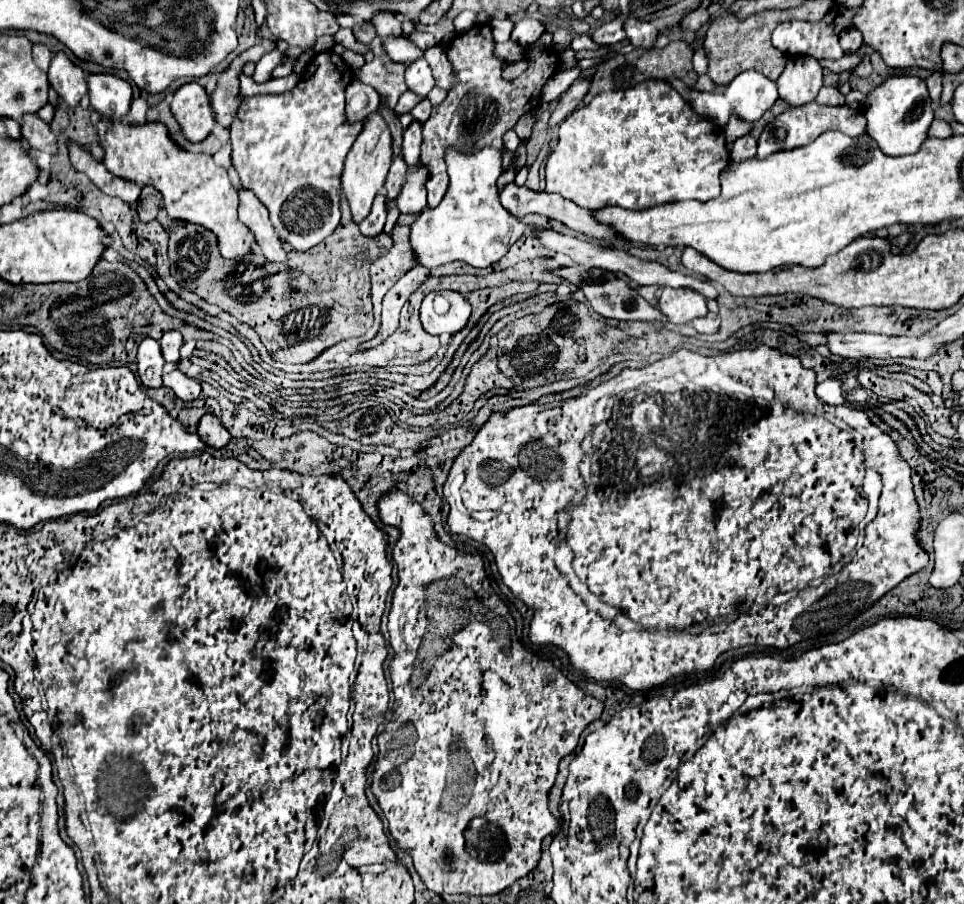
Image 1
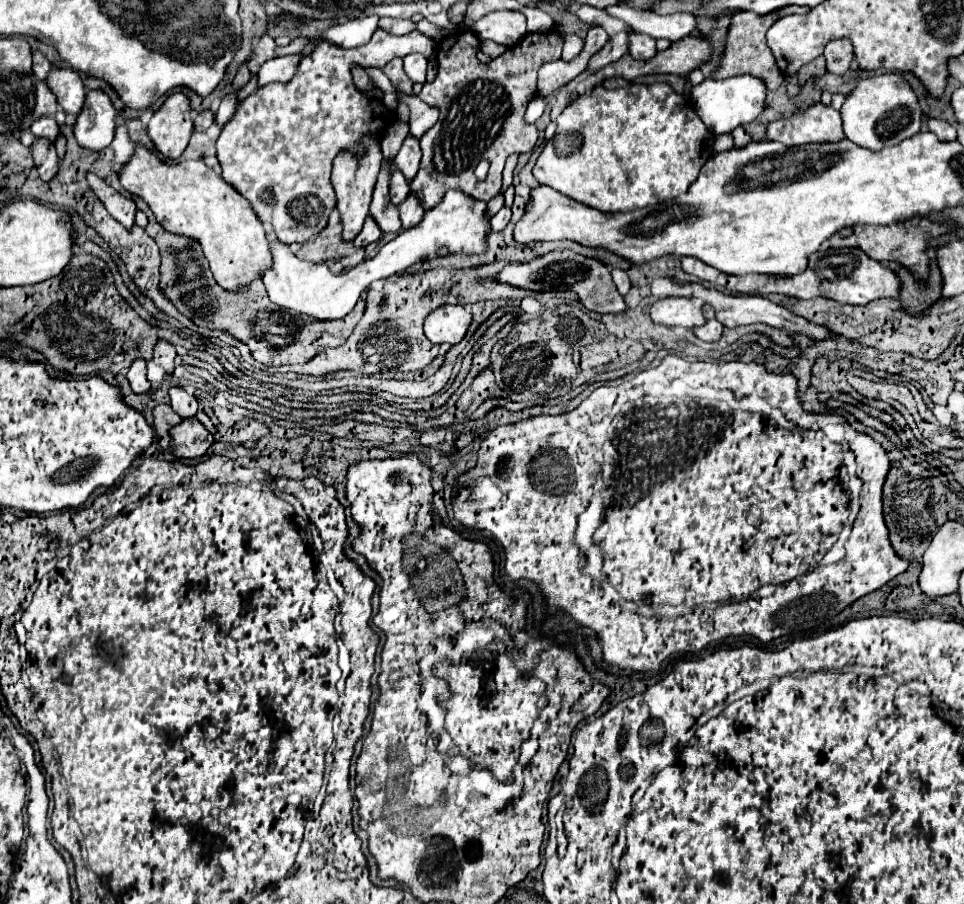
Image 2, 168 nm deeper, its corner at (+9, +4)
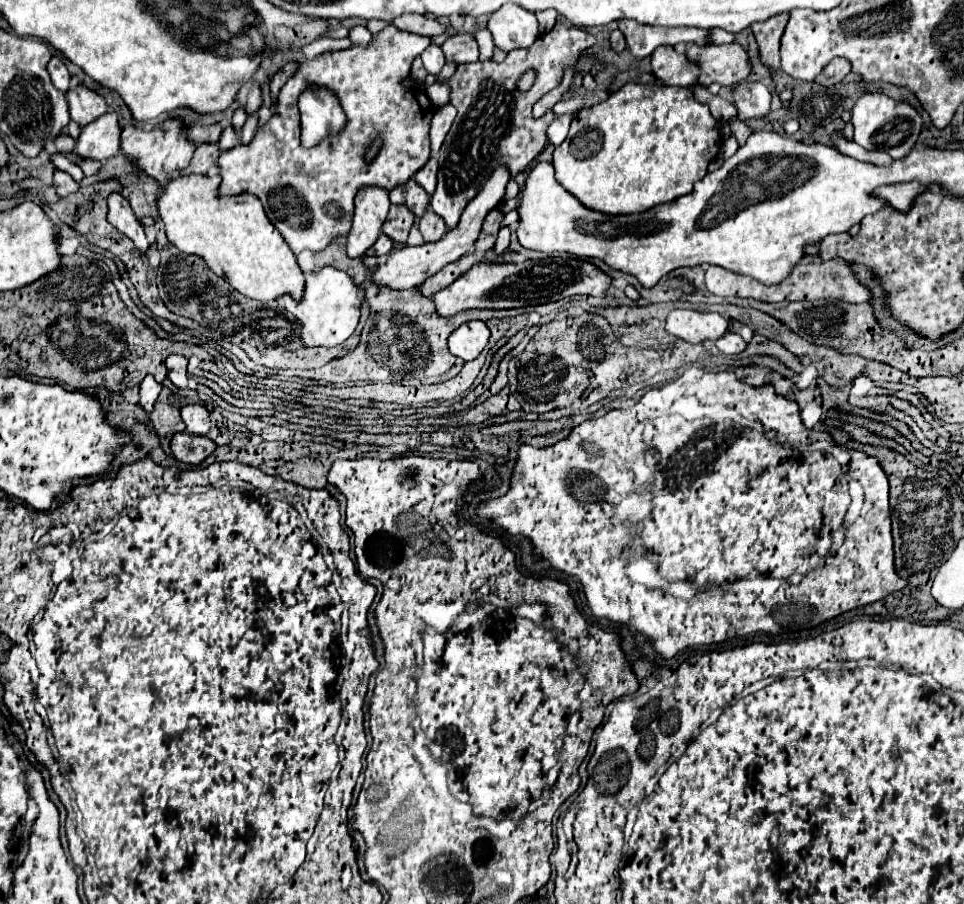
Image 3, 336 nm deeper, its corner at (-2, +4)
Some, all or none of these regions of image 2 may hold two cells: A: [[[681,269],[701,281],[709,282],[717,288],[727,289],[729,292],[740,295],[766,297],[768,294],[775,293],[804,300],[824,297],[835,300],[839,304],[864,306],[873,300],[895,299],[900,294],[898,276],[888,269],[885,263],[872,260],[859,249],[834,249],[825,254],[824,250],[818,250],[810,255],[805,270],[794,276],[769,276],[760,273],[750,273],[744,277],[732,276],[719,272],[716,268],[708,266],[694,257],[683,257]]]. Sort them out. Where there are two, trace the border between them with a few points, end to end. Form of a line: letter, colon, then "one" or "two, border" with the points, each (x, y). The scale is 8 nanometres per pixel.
A: one

